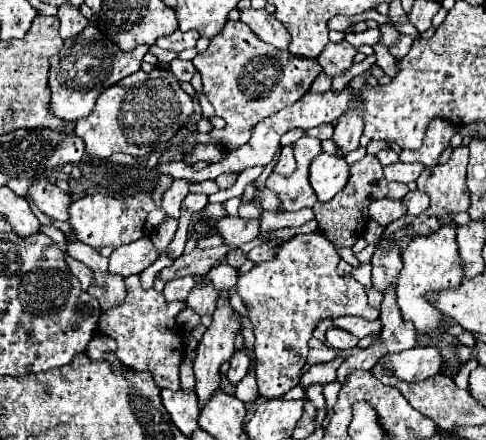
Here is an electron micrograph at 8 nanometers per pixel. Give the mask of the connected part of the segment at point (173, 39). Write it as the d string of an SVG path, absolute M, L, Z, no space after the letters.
M177 29L177 31L171 33L169 37L161 37L155 45L161 47L161 49L179 53L179 51L183 51L183 49L193 49L195 43L197 43L197 39L199 39L199 33L197 33L197 31L187 31L187 33L183 33L183 31Z

